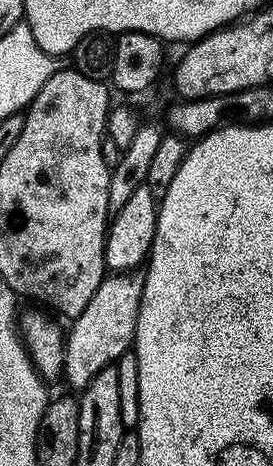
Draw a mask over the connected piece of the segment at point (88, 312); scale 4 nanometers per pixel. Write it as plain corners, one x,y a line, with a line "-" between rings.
133,270
105,275
103,282
94,290
86,310
71,321
72,329
67,329
64,342
65,360
63,382
72,390
82,390
92,381
94,374
103,368
111,368
116,361
133,347
136,339
136,323
142,302
144,272

